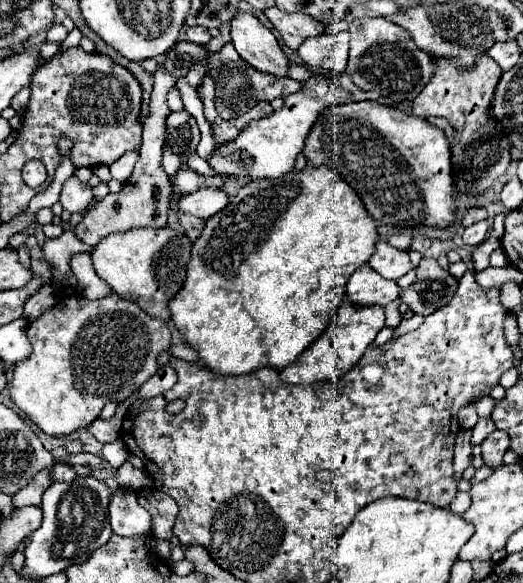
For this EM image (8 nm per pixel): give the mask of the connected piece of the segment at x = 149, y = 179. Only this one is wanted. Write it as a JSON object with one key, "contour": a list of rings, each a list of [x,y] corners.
{"contour":[[[163,63],[157,67],[153,73],[155,85],[153,85],[153,95],[151,95],[151,105],[149,105],[149,117],[145,119],[143,125],[143,145],[139,151],[139,159],[135,163],[135,169],[129,177],[129,181],[123,185],[119,193],[109,193],[103,197],[91,211],[85,213],[81,223],[75,227],[77,239],[83,243],[95,247],[103,237],[119,231],[129,231],[135,227],[165,227],[167,225],[167,213],[169,213],[169,197],[171,197],[171,181],[165,175],[161,167],[161,147],[163,147],[163,133],[165,133],[165,121],[167,115],[171,113],[167,107],[167,91],[173,87],[175,77],[163,67]]]}

